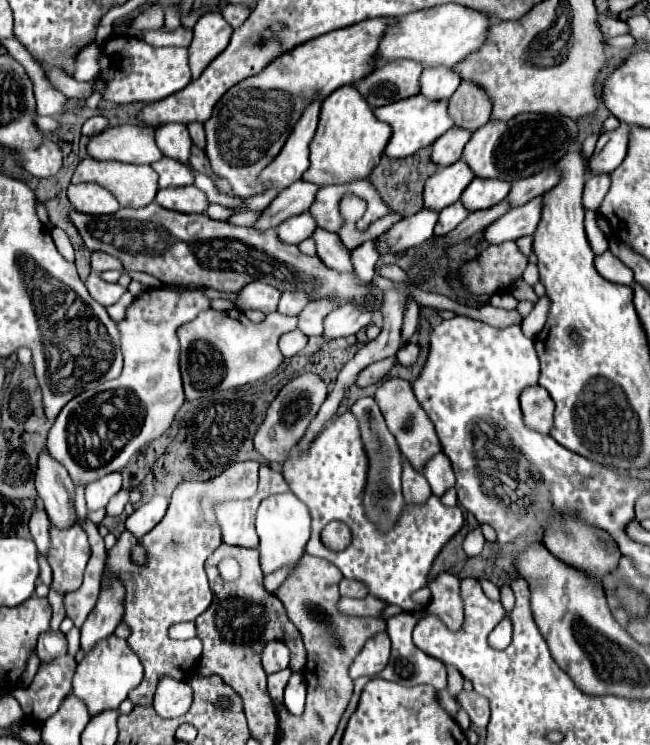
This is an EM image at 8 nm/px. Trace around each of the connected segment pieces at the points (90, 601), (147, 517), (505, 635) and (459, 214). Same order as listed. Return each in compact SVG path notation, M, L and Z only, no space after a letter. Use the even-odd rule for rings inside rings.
M90 520L86 524L82 524L82 528L86 528L88 538L90 538L90 546L92 546L92 556L90 562L86 566L86 574L84 574L84 584L80 590L66 594L64 596L64 606L66 606L66 616L72 618L76 628L82 628L82 624L86 622L88 614L94 610L98 594L100 594L100 580L104 574L104 564L106 564L106 548L104 548L104 540L98 534L96 524L92 524Z
M152 496L146 504L142 504L132 516L128 516L126 520L126 528L134 534L134 536L144 536L146 532L150 532L166 514L168 508L168 498L166 496Z
M506 618L506 620L502 620L502 622L492 630L492 634L490 634L490 638L488 638L488 644L490 644L492 648L496 648L496 650L504 650L504 648L510 644L510 640L512 640L512 624L510 624L510 620Z
M456 202L452 206L446 206L442 212L440 212L440 218L438 218L438 224L434 228L434 232L438 236L446 236L450 234L470 212L464 208L462 202Z

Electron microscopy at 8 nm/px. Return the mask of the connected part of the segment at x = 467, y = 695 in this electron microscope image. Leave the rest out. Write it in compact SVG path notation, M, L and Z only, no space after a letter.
M462 690L457 696L458 702L470 716L472 724L478 728L486 728L490 720L490 708L488 700L484 696L478 696L476 692Z

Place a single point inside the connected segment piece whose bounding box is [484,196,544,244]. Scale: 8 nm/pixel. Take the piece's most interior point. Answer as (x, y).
(522, 221)

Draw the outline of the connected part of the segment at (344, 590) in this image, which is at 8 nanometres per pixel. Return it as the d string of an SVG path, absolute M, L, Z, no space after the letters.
M342 580L340 582L340 594L342 596L348 596L348 598L366 598L368 596L368 590L364 584L356 582L356 580Z

